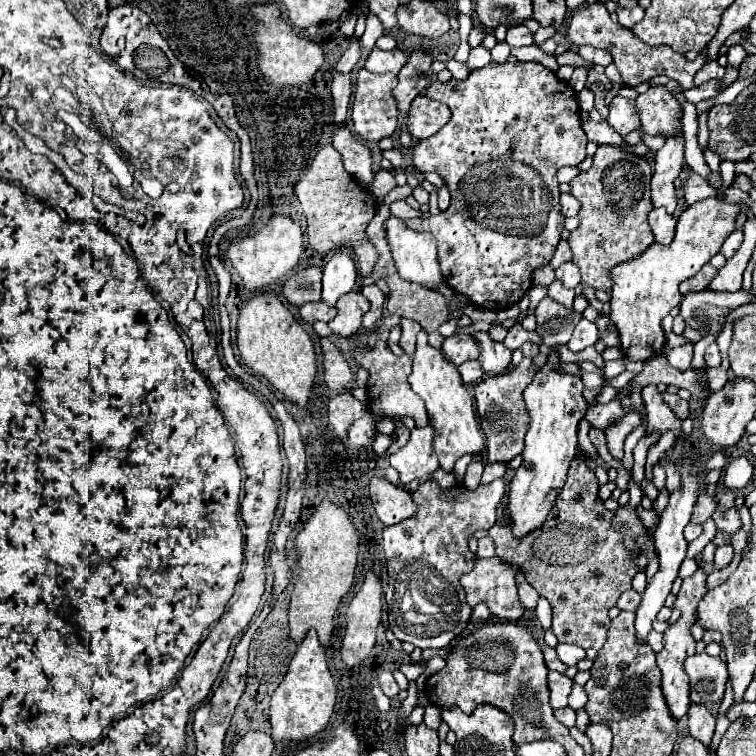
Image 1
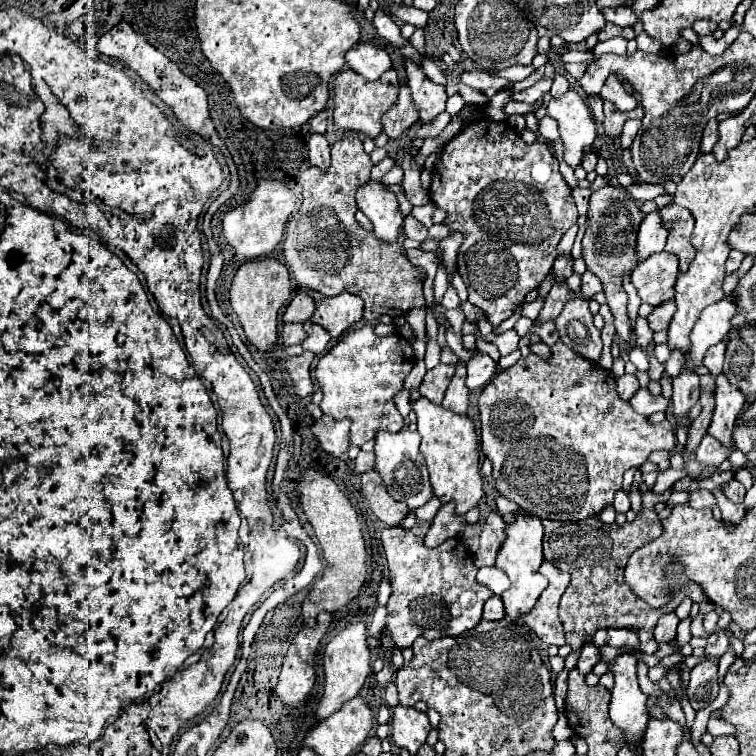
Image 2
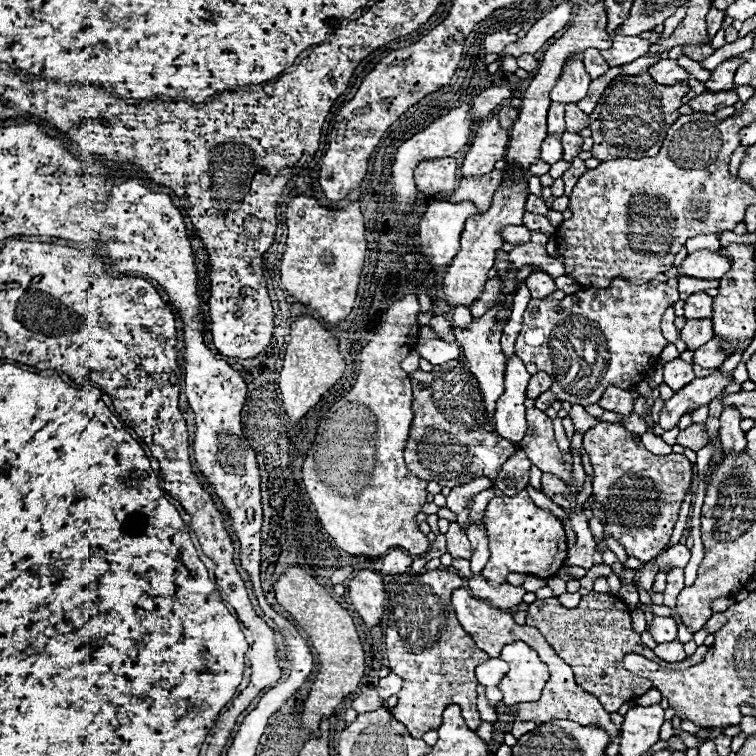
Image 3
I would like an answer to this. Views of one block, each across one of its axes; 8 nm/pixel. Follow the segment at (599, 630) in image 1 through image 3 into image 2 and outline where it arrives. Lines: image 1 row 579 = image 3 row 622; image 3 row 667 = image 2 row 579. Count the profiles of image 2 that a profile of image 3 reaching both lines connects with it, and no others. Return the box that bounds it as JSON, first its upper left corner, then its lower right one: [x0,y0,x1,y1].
[544,488,676,652]

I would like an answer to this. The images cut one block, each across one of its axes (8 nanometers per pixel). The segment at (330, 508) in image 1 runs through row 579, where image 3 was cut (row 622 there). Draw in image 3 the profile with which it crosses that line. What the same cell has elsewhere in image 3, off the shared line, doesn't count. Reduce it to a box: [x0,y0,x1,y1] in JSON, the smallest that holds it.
[274,568,366,736]

